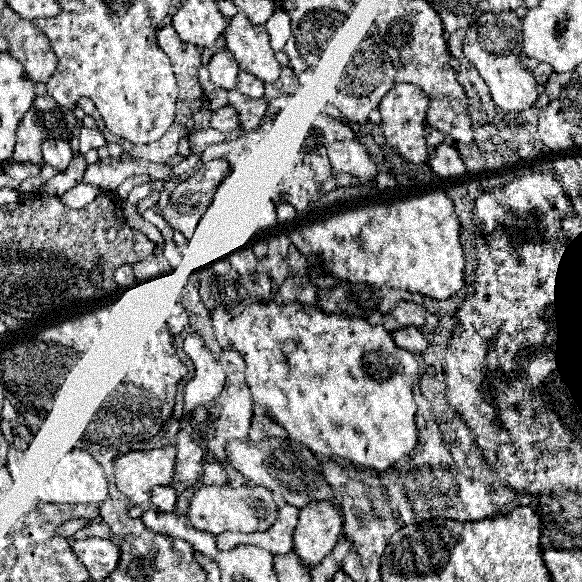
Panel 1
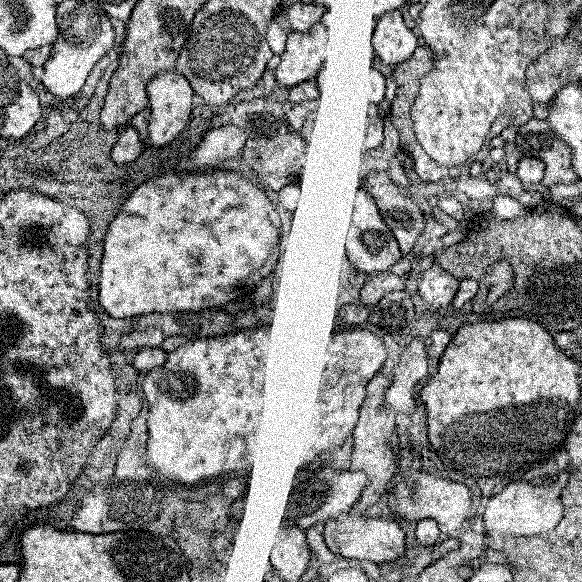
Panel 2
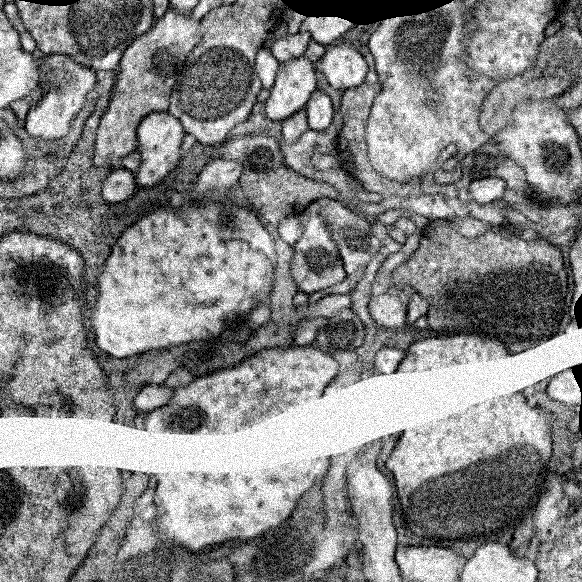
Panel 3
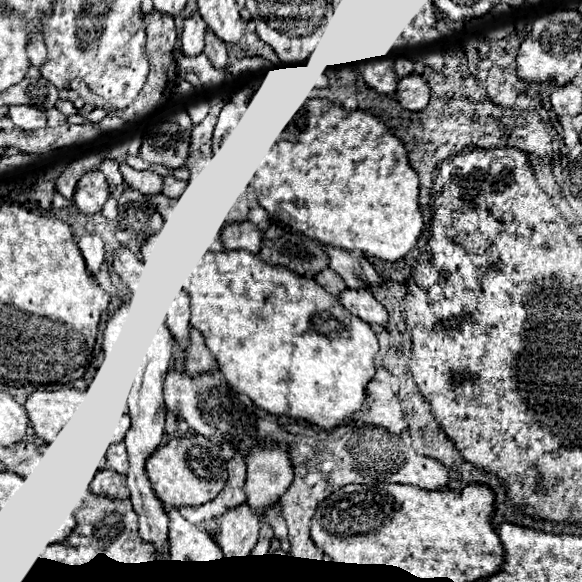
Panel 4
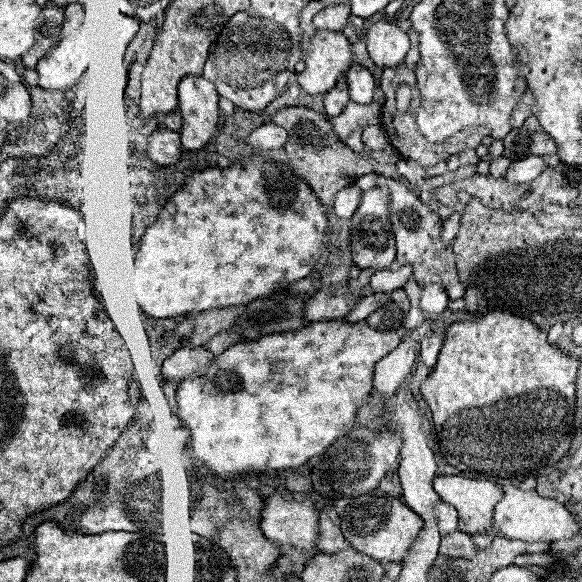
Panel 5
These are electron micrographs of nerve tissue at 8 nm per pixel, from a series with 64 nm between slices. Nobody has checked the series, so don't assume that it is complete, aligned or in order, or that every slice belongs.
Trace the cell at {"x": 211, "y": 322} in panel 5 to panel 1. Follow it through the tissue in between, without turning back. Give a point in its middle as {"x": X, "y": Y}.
{"x": 408, "y": 313}

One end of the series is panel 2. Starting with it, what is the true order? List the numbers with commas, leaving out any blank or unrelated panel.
2, 1, 3, 4, 5

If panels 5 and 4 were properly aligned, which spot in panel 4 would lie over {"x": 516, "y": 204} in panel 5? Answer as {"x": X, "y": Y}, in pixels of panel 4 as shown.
{"x": 30, "y": 149}

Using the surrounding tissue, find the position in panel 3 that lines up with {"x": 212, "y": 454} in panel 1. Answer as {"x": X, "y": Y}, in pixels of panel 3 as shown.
{"x": 360, "y": 553}

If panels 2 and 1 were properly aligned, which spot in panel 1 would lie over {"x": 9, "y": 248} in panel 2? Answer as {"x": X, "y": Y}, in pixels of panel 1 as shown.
{"x": 555, "y": 241}

